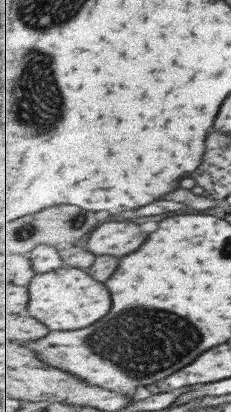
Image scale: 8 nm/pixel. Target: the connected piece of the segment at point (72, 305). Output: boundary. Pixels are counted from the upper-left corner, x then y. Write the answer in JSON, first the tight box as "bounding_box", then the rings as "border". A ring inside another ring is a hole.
{"bounding_box":[26,266,113,331],"border":[[[64,266],[47,275],[36,273],[29,283],[28,289],[30,303],[26,314],[43,321],[53,331],[75,331],[91,327],[93,323],[103,319],[113,307],[107,285],[95,281],[89,273],[75,269],[75,267],[69,269]]]}

